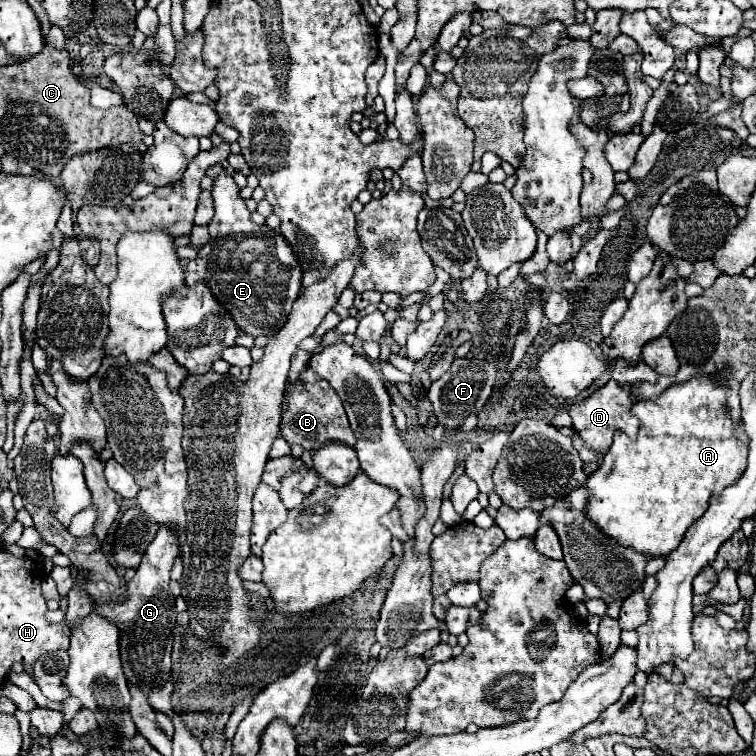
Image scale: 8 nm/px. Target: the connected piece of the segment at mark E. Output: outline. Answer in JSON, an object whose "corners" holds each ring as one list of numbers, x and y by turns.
{"corners":[[223,172,213,178,211,198,215,216,207,226,209,242,199,250,195,260,185,260,185,284,195,286,197,280,209,282,213,296,233,314,237,326,247,334,275,334,285,324,291,304,299,296,303,272,297,266,297,258,293,258,293,250,289,250,281,234,269,230,265,224,257,226,251,222,233,176]]}

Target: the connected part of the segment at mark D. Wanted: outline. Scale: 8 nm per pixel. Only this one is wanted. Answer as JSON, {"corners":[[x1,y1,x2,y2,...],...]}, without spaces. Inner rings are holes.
{"corners":[[609,380,607,386,597,390,593,396,589,396,585,402,569,406,569,416,573,420,573,430,583,438,585,446,591,448,597,454,605,454,613,442,613,434,623,430,631,440,637,436,639,420,631,414,631,406,635,404,633,398,633,384,621,384,615,380]]}

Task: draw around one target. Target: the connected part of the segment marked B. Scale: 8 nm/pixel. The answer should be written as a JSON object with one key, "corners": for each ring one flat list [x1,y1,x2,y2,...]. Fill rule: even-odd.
{"corners":[[301,370,297,380,287,380,287,394,289,404,281,414,281,436,287,440,289,446,301,446,307,452,315,452,327,442,341,442,345,446,355,446,353,430,349,426,349,420,345,418,345,410,341,406,341,400,337,400,337,394,329,390,329,382,317,380,315,372]]}

